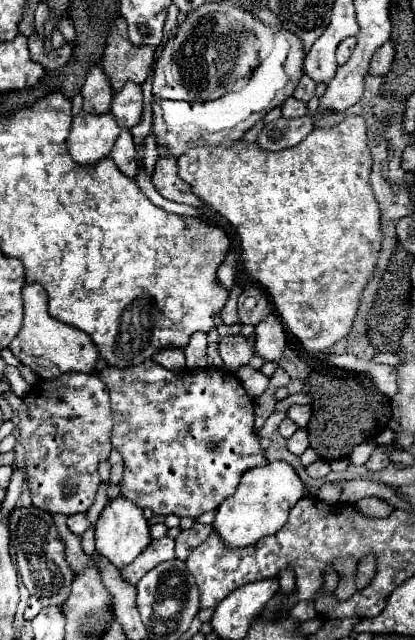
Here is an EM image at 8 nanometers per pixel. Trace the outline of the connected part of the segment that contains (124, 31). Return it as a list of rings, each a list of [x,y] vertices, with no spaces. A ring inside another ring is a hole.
[[[120,17],[112,25],[112,31],[106,41],[106,51],[102,57],[102,69],[110,79],[112,89],[118,93],[126,81],[142,85],[152,71],[154,47],[134,47],[128,41],[128,25]]]

